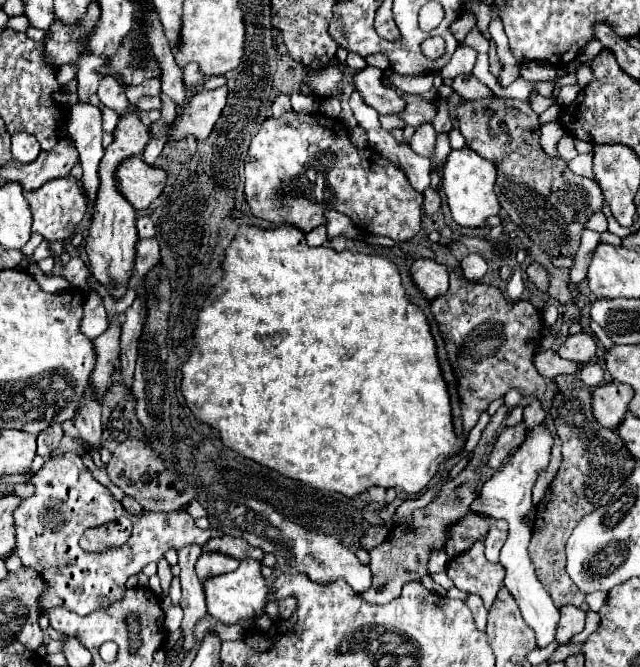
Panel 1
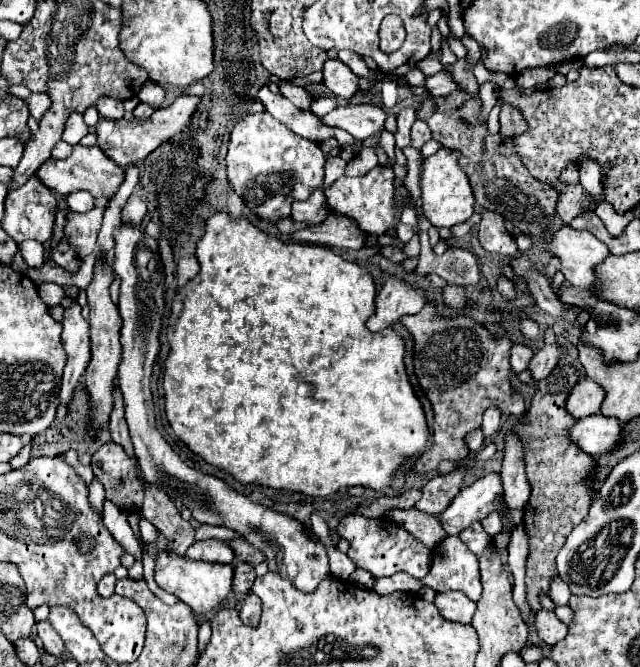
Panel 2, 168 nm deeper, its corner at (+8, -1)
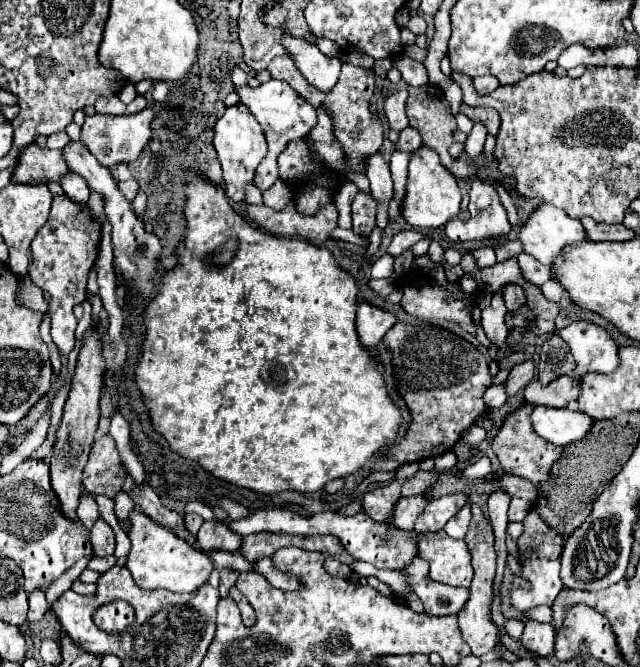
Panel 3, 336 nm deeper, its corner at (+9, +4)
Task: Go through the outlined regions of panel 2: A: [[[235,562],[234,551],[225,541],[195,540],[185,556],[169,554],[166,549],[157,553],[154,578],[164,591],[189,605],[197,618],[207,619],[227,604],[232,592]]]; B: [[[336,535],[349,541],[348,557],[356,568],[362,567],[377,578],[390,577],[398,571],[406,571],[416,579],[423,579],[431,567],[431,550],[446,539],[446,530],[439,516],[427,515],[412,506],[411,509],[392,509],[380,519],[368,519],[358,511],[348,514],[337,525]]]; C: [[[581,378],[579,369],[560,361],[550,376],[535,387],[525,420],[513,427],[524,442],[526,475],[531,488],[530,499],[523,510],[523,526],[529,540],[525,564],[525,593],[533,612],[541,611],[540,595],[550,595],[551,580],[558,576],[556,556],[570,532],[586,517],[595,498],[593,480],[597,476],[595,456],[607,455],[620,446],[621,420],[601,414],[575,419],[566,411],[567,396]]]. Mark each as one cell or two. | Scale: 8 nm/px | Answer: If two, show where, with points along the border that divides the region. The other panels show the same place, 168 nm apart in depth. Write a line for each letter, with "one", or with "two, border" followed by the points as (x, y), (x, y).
A: two, border (184, 556), (205, 562), (233, 563)
B: two, border (384, 515), (407, 530), (430, 550)
C: two, border (577, 420), (569, 430), (569, 437), (580, 448), (594, 456)

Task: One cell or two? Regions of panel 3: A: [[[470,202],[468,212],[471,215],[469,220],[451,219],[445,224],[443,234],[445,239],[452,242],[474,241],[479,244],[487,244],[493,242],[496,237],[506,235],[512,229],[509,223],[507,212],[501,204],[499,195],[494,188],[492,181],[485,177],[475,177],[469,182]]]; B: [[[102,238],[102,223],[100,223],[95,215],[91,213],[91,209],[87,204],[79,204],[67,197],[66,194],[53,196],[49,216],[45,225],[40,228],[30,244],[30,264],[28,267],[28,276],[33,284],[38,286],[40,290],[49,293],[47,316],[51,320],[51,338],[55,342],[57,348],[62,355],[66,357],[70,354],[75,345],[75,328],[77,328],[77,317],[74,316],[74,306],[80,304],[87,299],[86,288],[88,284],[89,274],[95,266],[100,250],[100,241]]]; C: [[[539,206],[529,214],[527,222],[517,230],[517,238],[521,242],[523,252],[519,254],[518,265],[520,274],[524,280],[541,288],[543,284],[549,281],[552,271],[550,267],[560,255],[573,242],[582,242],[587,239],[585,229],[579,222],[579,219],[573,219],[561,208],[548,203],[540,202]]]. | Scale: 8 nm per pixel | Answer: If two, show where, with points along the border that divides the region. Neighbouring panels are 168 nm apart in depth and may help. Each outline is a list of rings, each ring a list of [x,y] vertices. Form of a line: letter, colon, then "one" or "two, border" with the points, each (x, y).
A: one
B: one
C: two, border (523, 252), (536, 259), (549, 267)

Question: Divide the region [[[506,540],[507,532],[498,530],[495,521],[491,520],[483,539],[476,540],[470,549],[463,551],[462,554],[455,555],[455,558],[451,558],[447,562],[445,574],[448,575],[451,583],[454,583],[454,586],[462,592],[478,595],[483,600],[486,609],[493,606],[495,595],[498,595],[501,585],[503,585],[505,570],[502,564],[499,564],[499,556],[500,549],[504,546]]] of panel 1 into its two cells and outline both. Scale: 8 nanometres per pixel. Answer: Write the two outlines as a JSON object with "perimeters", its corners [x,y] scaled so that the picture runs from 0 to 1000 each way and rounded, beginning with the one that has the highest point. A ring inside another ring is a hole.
{"perimeters":[[[[767,780],[764,793],[761,793],[759,802],[755,807],[756,831],[764,843],[780,844],[781,823],[788,819],[791,810],[792,798],[778,795],[773,781]]],[[[752,808],[744,810],[734,823],[702,838],[695,861],[716,885],[747,892],[756,910],[764,913],[786,877],[789,855],[784,846],[759,838]]]]}

